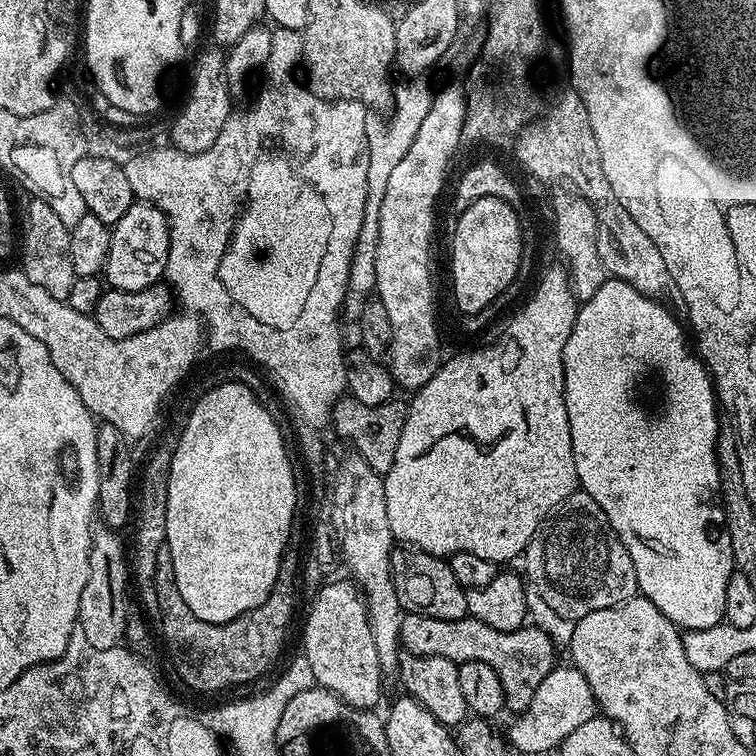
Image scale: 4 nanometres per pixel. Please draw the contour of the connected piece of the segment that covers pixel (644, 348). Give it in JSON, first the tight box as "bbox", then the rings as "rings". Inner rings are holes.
{"bbox":[564,279,736,632],"rings":[[[605,279],[604,285],[594,294],[594,298],[583,301],[579,305],[574,322],[574,330],[570,330],[570,338],[566,342],[564,351],[564,401],[566,414],[570,418],[570,438],[574,450],[574,466],[580,479],[579,487],[598,506],[602,506],[602,514],[610,522],[610,526],[618,534],[622,546],[630,554],[630,562],[634,562],[636,587],[639,595],[646,597],[670,622],[681,630],[693,632],[706,630],[710,626],[724,620],[726,606],[726,582],[730,582],[736,567],[731,554],[730,534],[724,527],[724,509],[718,503],[718,493],[721,491],[719,462],[716,457],[716,446],[721,443],[720,416],[716,385],[707,364],[694,351],[693,345],[684,337],[685,325],[672,317],[673,309],[665,306],[661,301],[639,293],[634,286],[619,279]]]}

